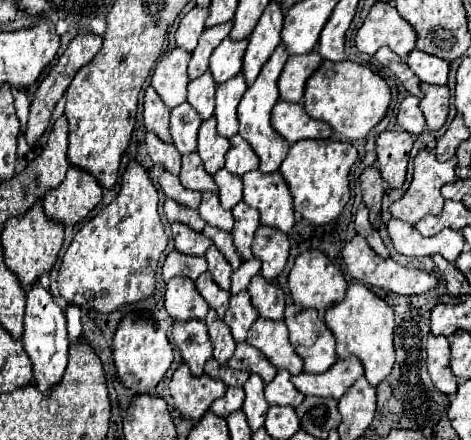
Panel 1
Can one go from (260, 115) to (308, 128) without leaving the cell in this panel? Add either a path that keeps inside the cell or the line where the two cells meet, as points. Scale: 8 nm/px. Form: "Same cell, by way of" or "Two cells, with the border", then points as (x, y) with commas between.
Two cells, with the border (279, 99), (271, 112), (271, 124), (291, 144)

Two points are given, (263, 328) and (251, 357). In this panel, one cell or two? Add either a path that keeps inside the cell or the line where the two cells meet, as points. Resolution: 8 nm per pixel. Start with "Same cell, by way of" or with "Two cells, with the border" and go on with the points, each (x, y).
Two cells, with the border (245, 342), (262, 351), (277, 370)

